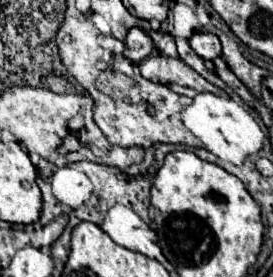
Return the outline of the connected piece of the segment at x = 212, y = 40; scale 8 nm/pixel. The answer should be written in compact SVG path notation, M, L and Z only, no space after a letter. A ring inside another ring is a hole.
M196 32L190 40L190 48L202 58L202 60L214 60L222 54L222 46L220 40L210 34L210 32Z

